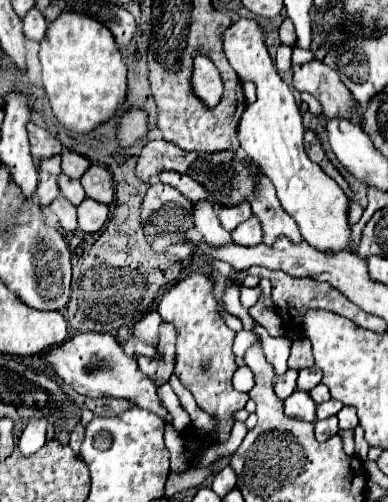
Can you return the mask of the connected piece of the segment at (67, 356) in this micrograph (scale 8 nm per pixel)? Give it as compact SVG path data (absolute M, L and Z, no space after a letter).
M77 333L69 341L61 343L55 349L49 349L39 355L43 365L49 367L63 383L73 387L77 393L85 397L123 397L135 401L139 407L149 409L157 413L163 419L171 419L171 415L165 411L161 401L157 399L157 387L149 381L147 375L143 375L137 367L137 361L133 357L127 357L123 353L123 347L117 345L115 339L111 339L109 333L95 335L95 333Z

